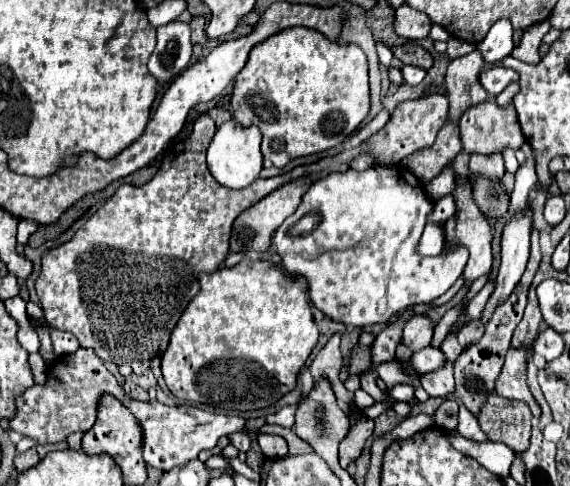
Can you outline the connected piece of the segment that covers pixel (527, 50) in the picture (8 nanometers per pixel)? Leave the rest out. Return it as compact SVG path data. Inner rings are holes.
M541 21L537 25L531 25L529 29L523 31L523 39L519 41L519 45L513 47L513 53L511 57L519 59L519 61L525 61L525 63L537 63L541 61L541 55L539 55L539 45L541 45L541 39L543 35L551 29L549 21Z

